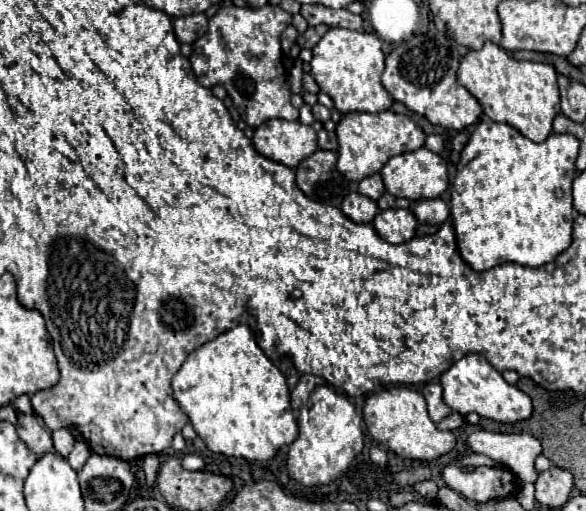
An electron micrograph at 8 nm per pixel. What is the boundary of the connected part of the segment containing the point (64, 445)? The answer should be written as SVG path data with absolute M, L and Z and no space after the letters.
M68 429L52 431L52 439L54 439L54 449L56 449L62 457L68 457L68 453L70 453L72 447L74 447L74 437L70 435L70 431L68 431Z

